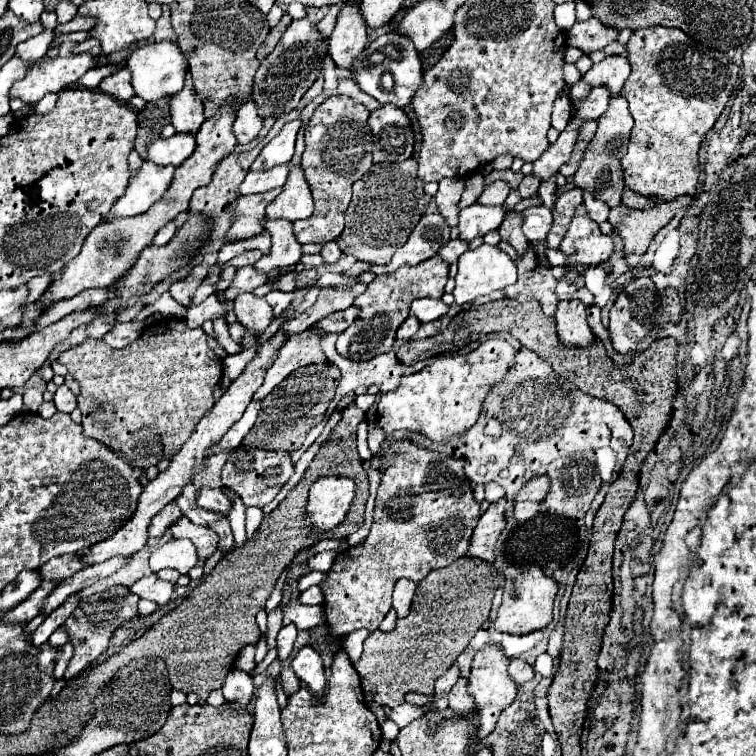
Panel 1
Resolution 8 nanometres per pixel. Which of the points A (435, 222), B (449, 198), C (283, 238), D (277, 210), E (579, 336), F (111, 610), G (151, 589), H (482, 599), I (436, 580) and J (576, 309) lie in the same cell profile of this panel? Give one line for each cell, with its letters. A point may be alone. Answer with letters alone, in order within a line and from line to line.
A
B
C
D
E J
F
G
H I

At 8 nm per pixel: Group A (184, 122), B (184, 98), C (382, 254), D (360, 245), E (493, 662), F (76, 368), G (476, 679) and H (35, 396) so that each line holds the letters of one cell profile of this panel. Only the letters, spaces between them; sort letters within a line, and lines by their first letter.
A B
C D
E G
F
H

